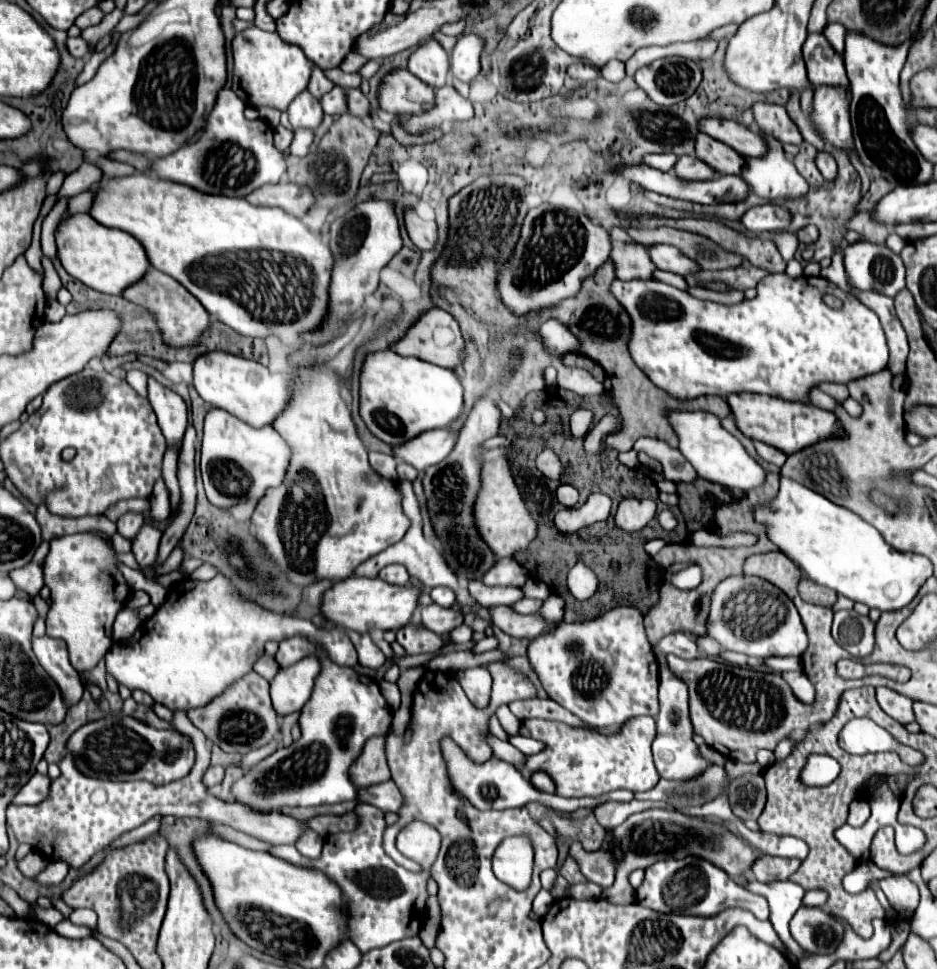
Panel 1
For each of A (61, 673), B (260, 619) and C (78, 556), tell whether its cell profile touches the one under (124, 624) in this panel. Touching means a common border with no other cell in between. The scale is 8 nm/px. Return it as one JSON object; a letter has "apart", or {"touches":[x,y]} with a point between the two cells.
{"A":"apart","B":{"touches":[137,628]},"C":{"touches":[113,624]}}

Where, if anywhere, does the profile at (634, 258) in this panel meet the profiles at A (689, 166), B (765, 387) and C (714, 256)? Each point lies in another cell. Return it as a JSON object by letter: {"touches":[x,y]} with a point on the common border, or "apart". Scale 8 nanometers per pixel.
{"A":"apart","B":{"touches":[633,278]},"C":{"touches":[639,242]}}

